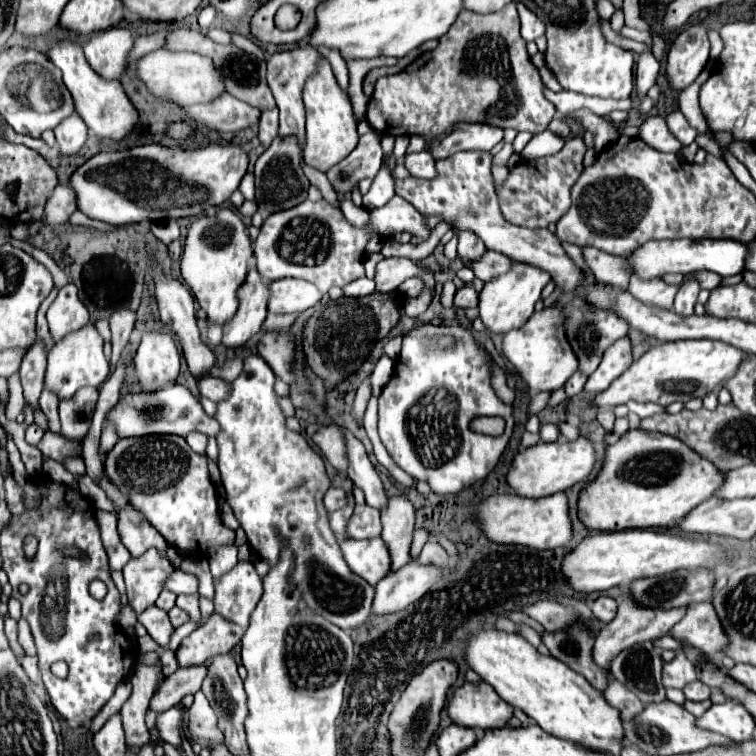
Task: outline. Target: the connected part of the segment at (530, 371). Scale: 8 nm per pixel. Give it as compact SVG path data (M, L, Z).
M558 308L534 312L522 328L506 332L502 352L532 392L554 392L562 388L564 382L578 370L578 360L562 332L562 312Z

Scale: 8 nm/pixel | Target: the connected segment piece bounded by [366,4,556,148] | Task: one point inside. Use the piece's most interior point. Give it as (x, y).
(480, 73)

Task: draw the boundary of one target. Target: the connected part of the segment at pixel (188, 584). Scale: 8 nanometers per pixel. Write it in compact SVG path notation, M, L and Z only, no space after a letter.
M172 572L166 580L164 580L164 588L174 592L174 594L192 594L198 590L198 580L194 580L194 576L186 574L186 572Z

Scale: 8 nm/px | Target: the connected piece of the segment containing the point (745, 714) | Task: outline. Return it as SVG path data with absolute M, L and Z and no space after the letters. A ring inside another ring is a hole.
M728 698L722 704L712 704L700 718L696 718L696 726L722 734L734 742L742 742L752 738L754 718L740 702Z

